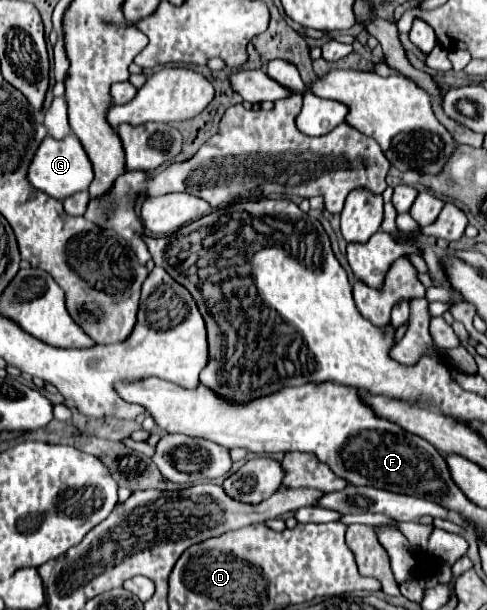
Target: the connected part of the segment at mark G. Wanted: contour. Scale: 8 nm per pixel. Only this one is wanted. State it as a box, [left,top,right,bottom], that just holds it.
[29,135,93,201]

